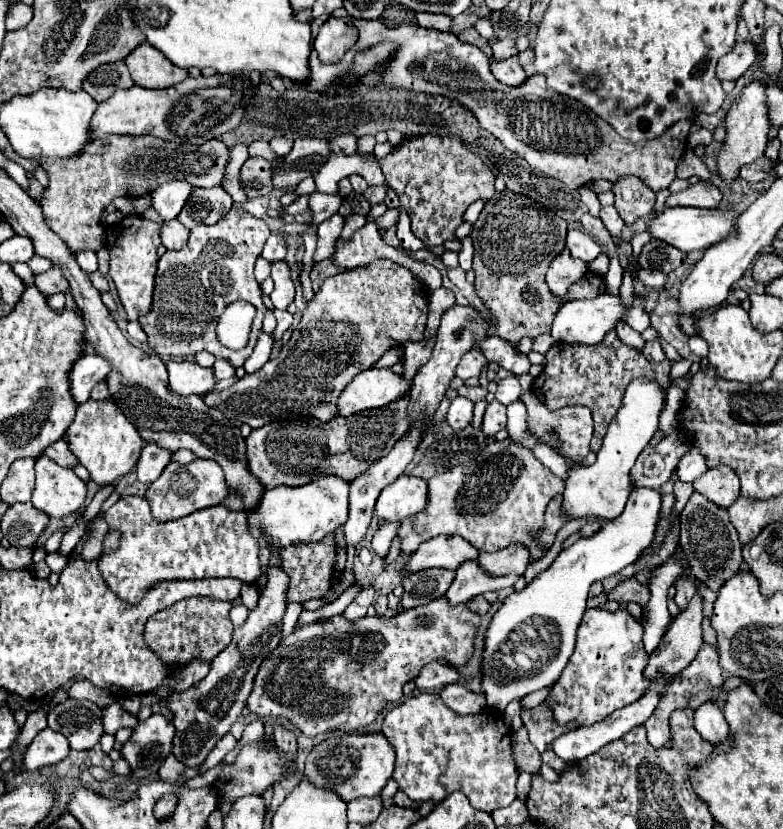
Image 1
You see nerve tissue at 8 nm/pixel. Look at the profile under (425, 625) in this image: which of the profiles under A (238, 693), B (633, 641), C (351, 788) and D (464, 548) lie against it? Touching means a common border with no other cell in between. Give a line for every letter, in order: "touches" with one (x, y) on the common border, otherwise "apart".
A: touches (257, 672)
B: apart
C: touches (343, 732)
D: apart

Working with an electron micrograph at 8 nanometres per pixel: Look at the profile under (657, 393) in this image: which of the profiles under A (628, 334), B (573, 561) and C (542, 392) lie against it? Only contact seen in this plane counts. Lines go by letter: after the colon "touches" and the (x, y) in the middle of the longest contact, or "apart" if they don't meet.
A: apart
B: touches (624, 505)
C: touches (623, 396)

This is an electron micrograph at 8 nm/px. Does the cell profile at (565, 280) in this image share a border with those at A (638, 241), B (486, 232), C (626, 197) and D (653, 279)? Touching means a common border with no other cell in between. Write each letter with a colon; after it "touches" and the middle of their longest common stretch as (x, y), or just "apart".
A: apart
B: touches (546, 273)
C: apart
D: apart

